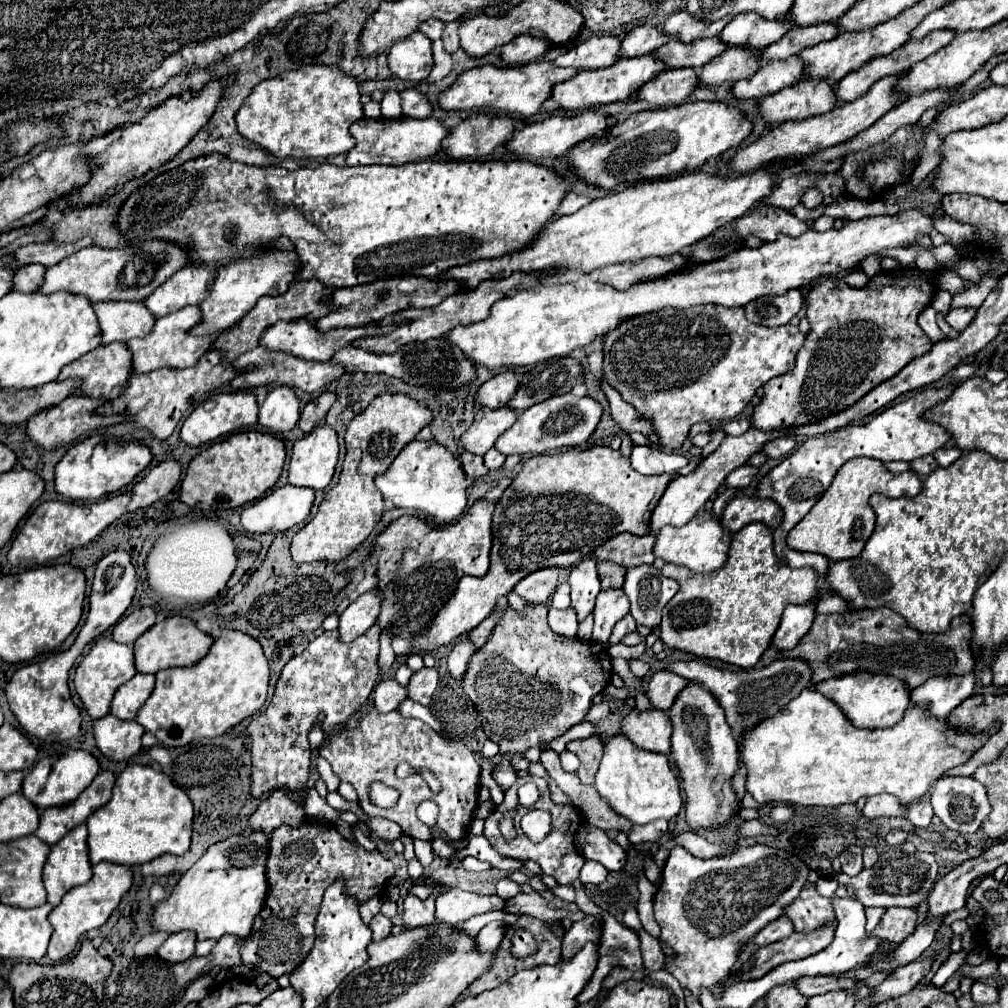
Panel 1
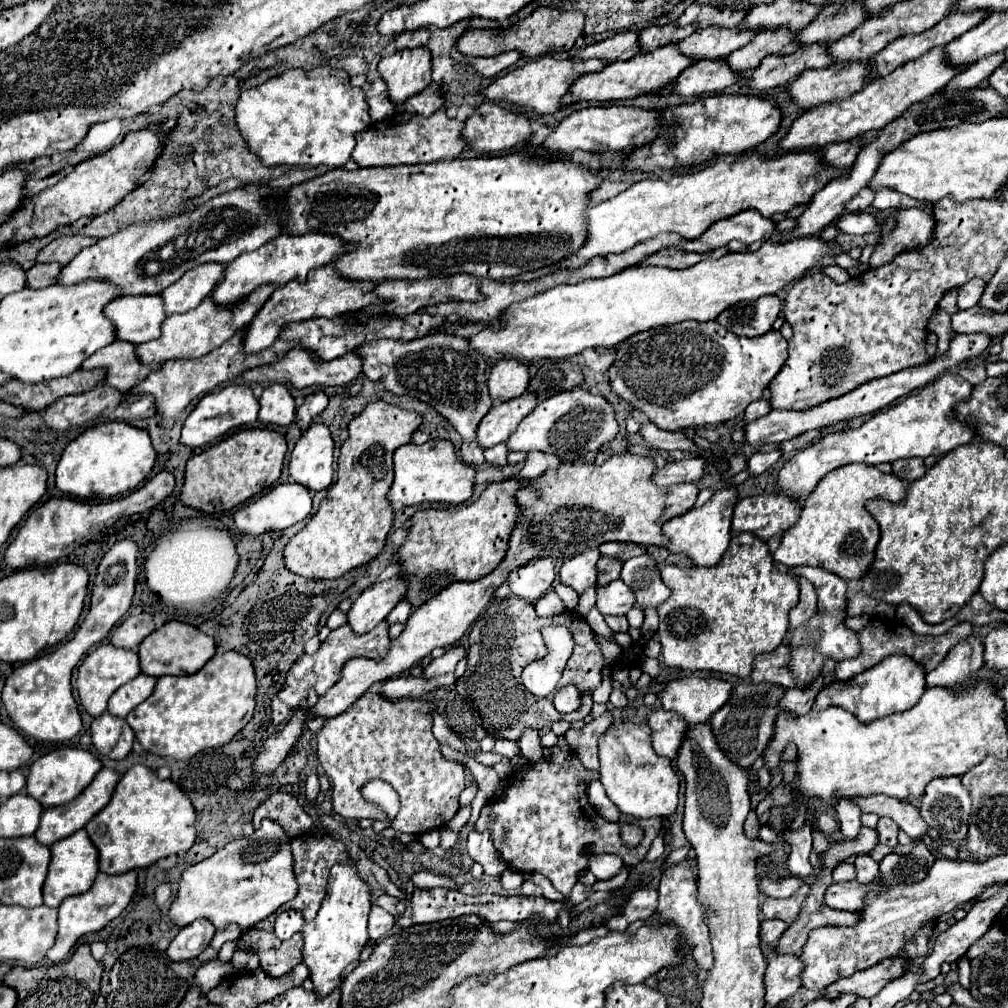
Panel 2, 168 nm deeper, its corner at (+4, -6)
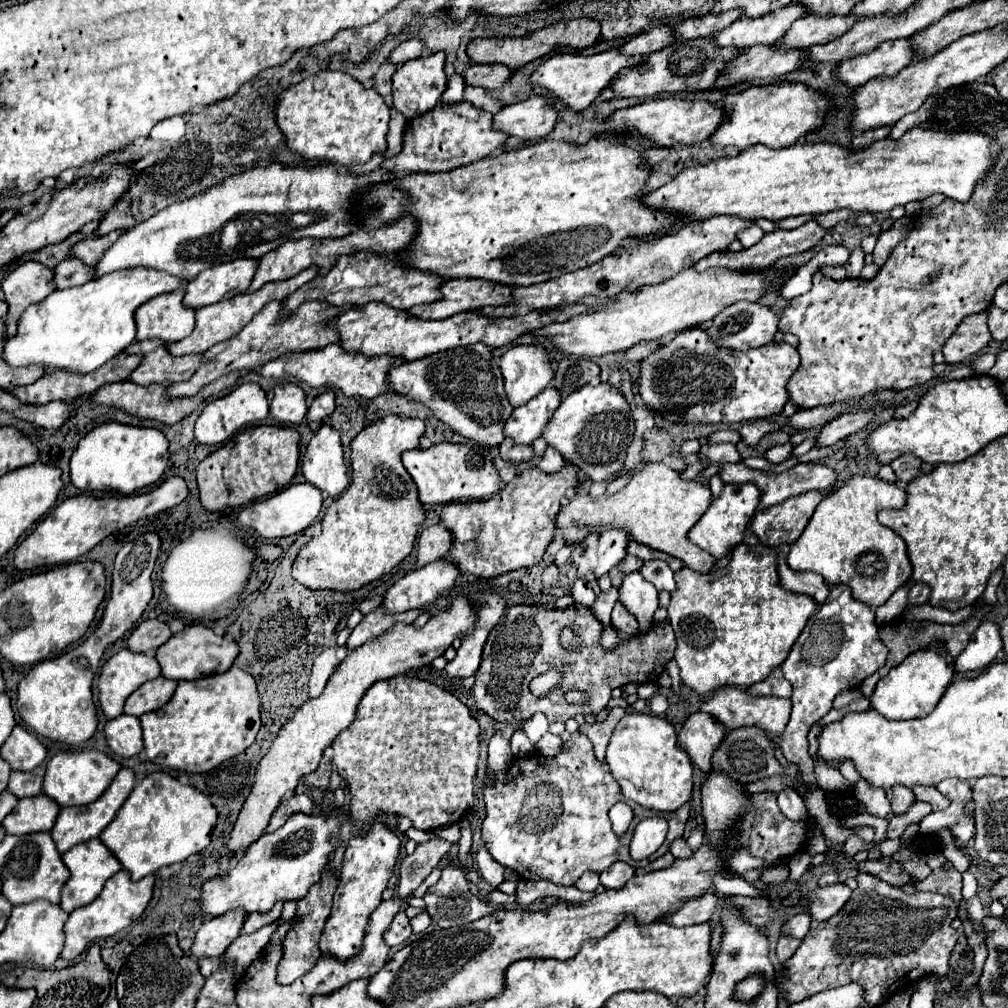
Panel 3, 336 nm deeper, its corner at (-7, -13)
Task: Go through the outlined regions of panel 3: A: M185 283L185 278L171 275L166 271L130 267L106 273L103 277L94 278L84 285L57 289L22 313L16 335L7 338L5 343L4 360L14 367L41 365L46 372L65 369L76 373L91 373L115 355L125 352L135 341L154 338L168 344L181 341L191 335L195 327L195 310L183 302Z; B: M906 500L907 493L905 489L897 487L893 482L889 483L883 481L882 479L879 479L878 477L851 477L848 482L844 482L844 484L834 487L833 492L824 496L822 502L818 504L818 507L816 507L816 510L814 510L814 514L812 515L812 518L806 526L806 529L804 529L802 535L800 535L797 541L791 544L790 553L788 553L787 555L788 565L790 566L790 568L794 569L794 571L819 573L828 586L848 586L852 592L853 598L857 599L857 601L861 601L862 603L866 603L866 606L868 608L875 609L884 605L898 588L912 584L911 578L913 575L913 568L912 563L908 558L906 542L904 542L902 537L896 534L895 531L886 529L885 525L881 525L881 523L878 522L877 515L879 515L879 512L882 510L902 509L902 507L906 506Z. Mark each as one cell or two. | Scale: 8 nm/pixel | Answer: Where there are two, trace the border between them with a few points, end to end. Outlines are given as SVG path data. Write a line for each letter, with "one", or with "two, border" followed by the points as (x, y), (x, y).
A: two, border (183, 287), (181, 286), (172, 291), (162, 292), (153, 296), (134, 312), (135, 340)
B: one

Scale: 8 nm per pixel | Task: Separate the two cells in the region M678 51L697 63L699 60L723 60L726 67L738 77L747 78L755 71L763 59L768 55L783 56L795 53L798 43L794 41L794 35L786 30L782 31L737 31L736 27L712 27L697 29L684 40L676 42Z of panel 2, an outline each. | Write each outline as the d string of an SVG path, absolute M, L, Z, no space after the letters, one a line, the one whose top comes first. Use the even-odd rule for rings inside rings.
M736 27L697 29L684 40L676 42L678 51L697 63L699 60L724 60L731 52L746 46L758 31L737 31Z
M758 31L746 46L731 52L723 62L734 75L747 78L766 56L783 56L795 53L796 50L798 43L794 41L794 35L790 35L788 31Z

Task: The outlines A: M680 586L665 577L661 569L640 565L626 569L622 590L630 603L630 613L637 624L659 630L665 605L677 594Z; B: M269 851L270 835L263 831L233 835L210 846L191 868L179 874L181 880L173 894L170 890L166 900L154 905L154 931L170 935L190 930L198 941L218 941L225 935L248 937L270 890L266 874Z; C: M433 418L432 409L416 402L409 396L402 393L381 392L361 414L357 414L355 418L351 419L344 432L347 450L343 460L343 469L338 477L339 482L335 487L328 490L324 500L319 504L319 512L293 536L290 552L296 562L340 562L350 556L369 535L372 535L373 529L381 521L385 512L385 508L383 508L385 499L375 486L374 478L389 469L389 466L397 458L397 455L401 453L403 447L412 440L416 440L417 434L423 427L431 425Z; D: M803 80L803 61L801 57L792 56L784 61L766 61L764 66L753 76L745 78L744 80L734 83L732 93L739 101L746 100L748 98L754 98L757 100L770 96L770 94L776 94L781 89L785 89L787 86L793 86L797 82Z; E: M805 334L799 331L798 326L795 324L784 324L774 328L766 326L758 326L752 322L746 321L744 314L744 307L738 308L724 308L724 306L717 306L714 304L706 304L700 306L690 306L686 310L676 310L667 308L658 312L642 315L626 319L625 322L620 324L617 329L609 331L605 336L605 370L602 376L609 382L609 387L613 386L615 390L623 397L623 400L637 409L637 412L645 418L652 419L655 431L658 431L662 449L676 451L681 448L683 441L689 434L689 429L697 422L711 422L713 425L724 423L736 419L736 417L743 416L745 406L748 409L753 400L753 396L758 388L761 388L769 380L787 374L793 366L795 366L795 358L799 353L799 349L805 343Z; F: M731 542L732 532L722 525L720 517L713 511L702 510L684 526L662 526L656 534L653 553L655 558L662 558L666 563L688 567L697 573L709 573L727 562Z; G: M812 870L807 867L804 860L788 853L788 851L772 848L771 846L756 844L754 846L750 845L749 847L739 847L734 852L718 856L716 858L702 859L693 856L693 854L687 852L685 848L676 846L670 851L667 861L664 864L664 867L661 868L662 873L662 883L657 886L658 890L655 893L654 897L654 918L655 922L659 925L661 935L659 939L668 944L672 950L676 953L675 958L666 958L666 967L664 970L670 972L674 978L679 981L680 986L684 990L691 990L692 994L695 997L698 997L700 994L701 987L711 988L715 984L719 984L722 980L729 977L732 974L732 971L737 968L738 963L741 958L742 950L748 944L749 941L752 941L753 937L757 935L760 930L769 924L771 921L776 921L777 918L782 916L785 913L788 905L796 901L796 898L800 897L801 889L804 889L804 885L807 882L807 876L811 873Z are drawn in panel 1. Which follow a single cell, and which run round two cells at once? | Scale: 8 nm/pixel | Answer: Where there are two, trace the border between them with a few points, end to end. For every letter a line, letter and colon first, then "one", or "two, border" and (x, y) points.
A: one
B: one
C: one
D: one
E: one
F: one
G: one

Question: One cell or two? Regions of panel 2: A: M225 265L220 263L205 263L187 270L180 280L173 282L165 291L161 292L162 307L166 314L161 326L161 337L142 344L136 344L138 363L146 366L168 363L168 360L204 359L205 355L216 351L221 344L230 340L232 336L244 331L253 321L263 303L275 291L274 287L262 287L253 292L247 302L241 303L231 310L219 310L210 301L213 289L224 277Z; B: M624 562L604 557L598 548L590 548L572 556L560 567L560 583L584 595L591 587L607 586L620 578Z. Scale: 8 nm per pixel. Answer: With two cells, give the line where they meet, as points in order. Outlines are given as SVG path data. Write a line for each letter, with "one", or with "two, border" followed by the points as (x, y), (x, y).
A: two, border (209, 297), (205, 297), (195, 307), (187, 311), (176, 312), (166, 316)
B: two, border (601, 556), (595, 564), (595, 581), (598, 585)

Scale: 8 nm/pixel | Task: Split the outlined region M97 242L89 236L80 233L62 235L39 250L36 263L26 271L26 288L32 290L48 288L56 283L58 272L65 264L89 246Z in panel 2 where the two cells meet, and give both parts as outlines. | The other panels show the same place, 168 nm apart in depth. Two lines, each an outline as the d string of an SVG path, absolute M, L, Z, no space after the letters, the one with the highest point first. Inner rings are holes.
M80 233L74 235L62 235L53 240L53 242L48 243L39 250L36 263L59 263L61 267L65 264L71 263L71 260L89 246L93 246L97 242L89 236L82 235Z
M35 263L26 271L26 288L32 290L48 288L56 283L61 268L59 263Z

